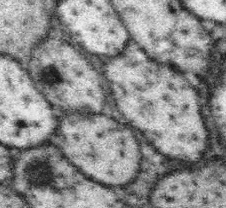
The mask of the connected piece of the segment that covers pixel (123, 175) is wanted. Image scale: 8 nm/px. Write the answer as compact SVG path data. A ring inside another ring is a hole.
M86 111L84 113L64 113L64 117L58 123L56 135L60 135L64 145L66 145L66 147L62 147L62 151L66 151L64 155L86 177L98 179L100 183L110 183L112 187L124 185L124 183L134 179L138 165L140 165L140 147L136 143L132 129L128 129L126 125L122 125L122 123L118 123L106 115L94 115L90 119ZM86 133L88 133L88 137L86 137ZM74 135L80 135L80 139L74 139Z

